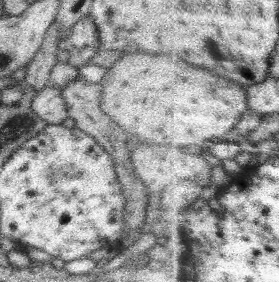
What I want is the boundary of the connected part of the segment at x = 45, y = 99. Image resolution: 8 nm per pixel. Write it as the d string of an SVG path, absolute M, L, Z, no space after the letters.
M51 84L37 91L32 100L34 114L38 114L47 124L61 124L68 117L68 107L60 89Z

